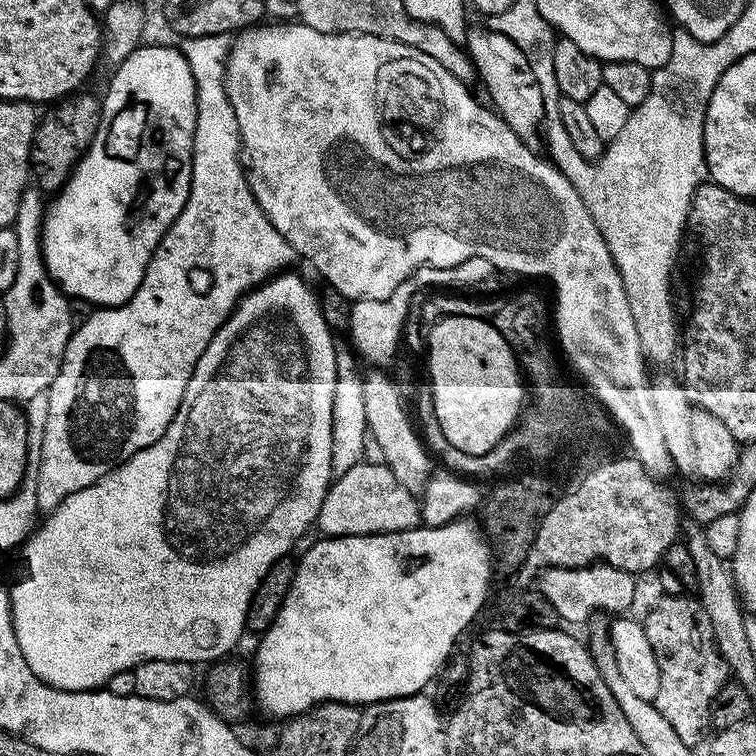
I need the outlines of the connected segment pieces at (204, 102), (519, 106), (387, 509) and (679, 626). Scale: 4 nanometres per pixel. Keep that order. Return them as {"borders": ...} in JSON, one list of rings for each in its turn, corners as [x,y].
{"borders":[[[[186,36],[179,41],[178,47],[190,66],[190,74],[194,74],[194,86],[196,87],[196,125],[194,126],[190,194],[186,198],[186,206],[178,214],[174,223],[168,227],[168,233],[162,237],[156,252],[150,258],[148,268],[144,272],[144,277],[136,293],[125,304],[117,304],[115,308],[101,307],[99,310],[93,311],[96,312],[93,316],[86,317],[81,324],[79,321],[78,327],[68,340],[62,358],[62,366],[46,393],[48,417],[44,420],[44,437],[38,440],[38,446],[42,450],[38,470],[38,506],[41,513],[44,514],[55,510],[70,494],[98,482],[98,478],[102,478],[107,472],[117,468],[119,464],[125,464],[127,460],[134,458],[134,454],[138,454],[138,450],[146,450],[146,446],[154,446],[154,442],[158,442],[158,438],[162,438],[162,434],[166,434],[171,420],[179,410],[183,392],[186,390],[187,383],[190,382],[190,374],[194,370],[198,358],[202,358],[202,350],[206,350],[210,338],[214,338],[214,334],[223,326],[224,320],[236,311],[237,304],[245,294],[254,288],[259,288],[265,280],[271,280],[281,270],[287,269],[291,265],[288,264],[291,260],[297,259],[297,254],[290,246],[290,242],[286,242],[286,238],[282,238],[282,234],[278,234],[278,230],[270,222],[270,218],[266,218],[262,206],[258,206],[252,188],[248,185],[248,178],[241,160],[240,131],[234,118],[234,106],[230,106],[230,98],[224,89],[224,66],[228,62],[229,37]]],[[[488,26],[469,27],[466,41],[468,57],[476,67],[479,83],[484,83],[488,91],[491,107],[496,115],[503,118],[506,126],[522,138],[529,146],[539,145],[542,140],[542,125],[544,123],[544,103],[542,102],[542,86],[538,78],[534,78],[534,70],[528,65],[526,54],[506,34],[494,32]]],[[[383,462],[368,463],[350,466],[350,470],[339,473],[333,479],[315,522],[321,537],[377,536],[421,527],[421,501],[413,492],[406,490],[398,478],[394,478]]],[[[683,594],[680,596],[667,596],[665,595],[662,600],[658,601],[656,608],[652,608],[648,612],[648,617],[643,617],[642,623],[646,630],[646,638],[650,638],[650,646],[654,650],[654,654],[658,658],[658,694],[655,698],[656,709],[662,714],[662,718],[666,718],[666,722],[670,722],[670,726],[674,728],[674,734],[678,734],[678,738],[682,738],[682,742],[686,742],[689,746],[696,746],[700,740],[700,735],[710,727],[708,715],[711,712],[711,702],[715,696],[723,690],[725,684],[730,680],[730,669],[728,663],[725,662],[722,654],[716,645],[714,638],[714,630],[710,626],[710,618],[706,618],[706,610],[701,606],[699,599],[689,597],[691,595]]]]}

